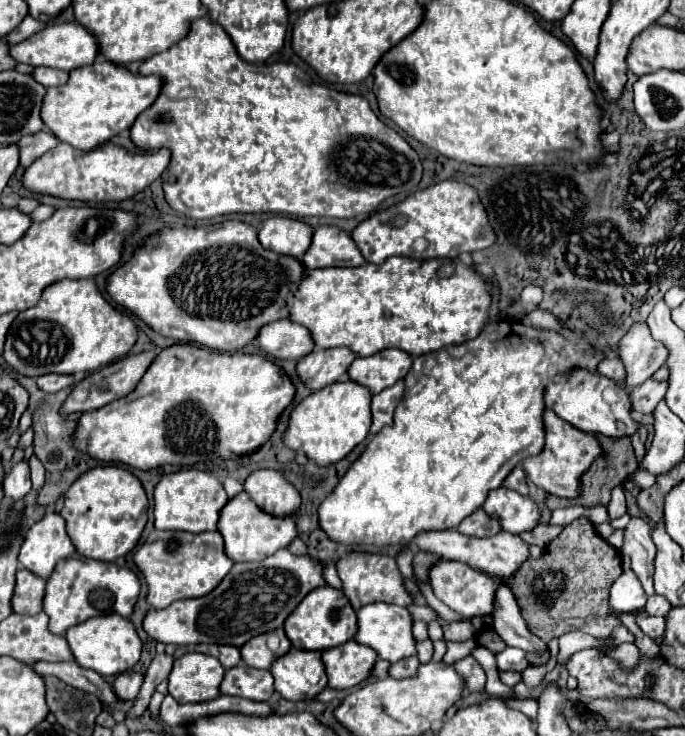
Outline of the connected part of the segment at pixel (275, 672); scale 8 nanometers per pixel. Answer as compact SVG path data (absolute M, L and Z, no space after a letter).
M291 649L271 667L275 691L289 701L313 699L327 687L327 675L321 653Z

